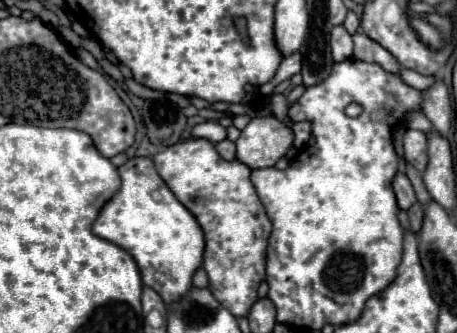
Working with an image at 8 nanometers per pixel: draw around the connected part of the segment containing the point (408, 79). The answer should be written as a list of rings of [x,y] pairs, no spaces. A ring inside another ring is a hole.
[[[402,70],[400,76],[402,76],[402,80],[406,84],[410,84],[416,90],[426,90],[426,88],[430,88],[430,86],[436,84],[436,78],[434,76],[424,76],[424,74],[418,74],[414,70]]]

